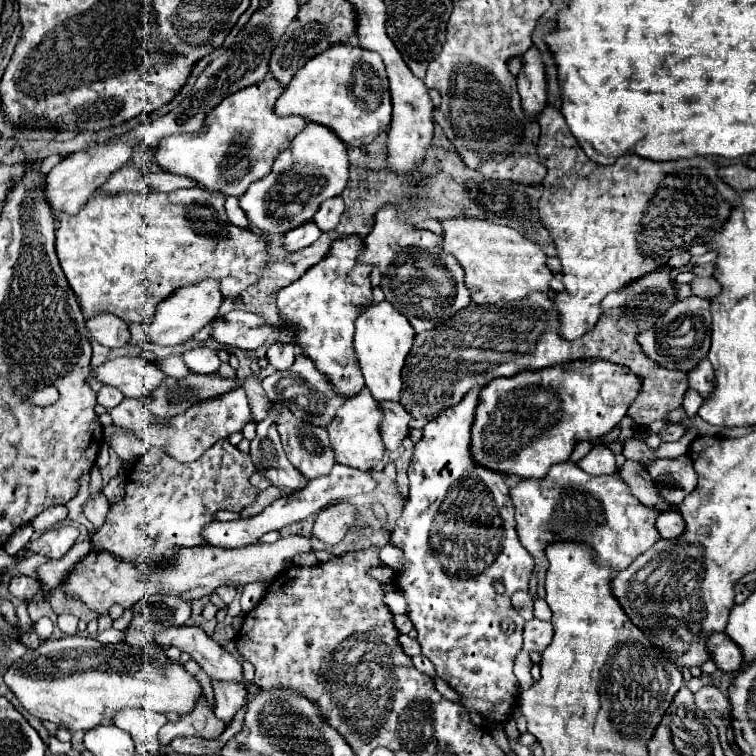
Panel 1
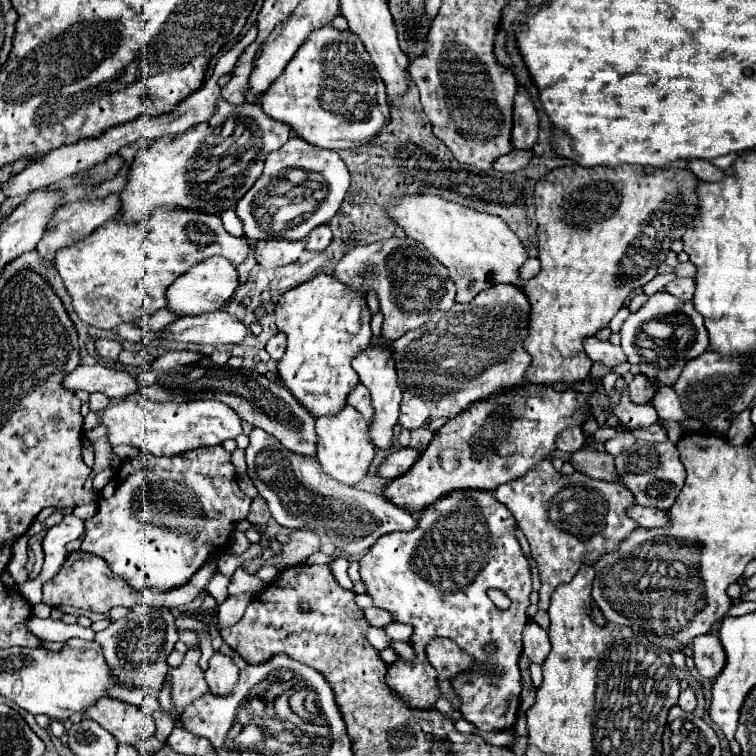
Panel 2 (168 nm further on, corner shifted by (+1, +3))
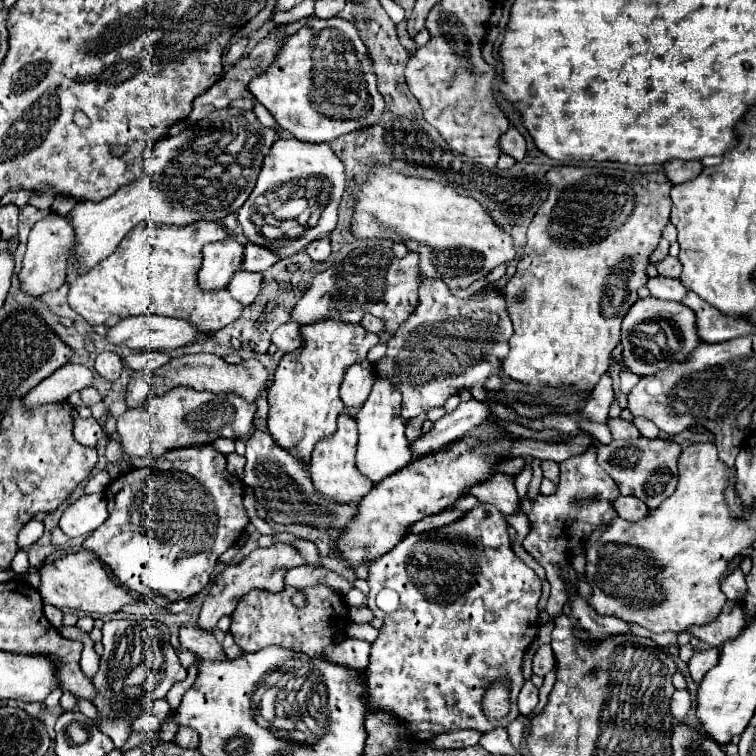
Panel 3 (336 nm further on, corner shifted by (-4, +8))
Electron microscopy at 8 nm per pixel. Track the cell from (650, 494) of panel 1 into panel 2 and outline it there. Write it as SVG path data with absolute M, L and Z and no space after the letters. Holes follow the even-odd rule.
M579 449L569 455L569 461L575 467L575 471L579 471L579 473L585 473L593 479L617 483L617 477L613 477L613 455L609 455L609 453Z

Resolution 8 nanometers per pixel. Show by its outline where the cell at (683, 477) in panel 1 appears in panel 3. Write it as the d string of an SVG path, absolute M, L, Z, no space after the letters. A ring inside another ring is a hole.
M644 438L638 440L612 440L608 446L600 442L592 442L596 448L596 458L602 470L614 478L614 482L620 488L620 494L624 496L636 496L648 508L658 508L662 500L666 500L678 484L678 456L682 454L682 446L674 440L662 440L662 438Z

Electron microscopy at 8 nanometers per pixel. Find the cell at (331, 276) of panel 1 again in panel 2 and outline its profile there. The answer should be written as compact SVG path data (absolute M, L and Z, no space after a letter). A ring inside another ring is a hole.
M317 275L311 281L287 291L279 299L275 307L275 319L277 319L279 331L287 335L285 355L277 363L279 381L291 391L291 395L299 401L299 405L309 409L309 413L315 419L323 415L339 413L345 407L345 397L359 383L359 377L353 371L351 361L365 349L365 345L371 343L371 329L369 329L371 315L369 315L365 297L341 285L331 275Z

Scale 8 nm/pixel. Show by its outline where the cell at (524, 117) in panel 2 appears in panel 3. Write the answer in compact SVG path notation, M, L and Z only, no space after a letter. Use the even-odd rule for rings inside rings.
M510 126L510 130L502 136L500 140L500 150L504 154L510 154L516 160L522 160L526 154L526 140L520 134L520 130L516 126Z

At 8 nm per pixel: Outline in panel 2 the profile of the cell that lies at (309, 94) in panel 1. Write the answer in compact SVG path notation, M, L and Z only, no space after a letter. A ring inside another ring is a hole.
M331 25L313 31L305 39L283 73L273 81L273 85L269 85L265 93L261 93L259 103L269 117L289 125L299 139L333 151L365 145L389 123L389 101L385 85L379 73L373 69L363 43L351 31L337 31Z

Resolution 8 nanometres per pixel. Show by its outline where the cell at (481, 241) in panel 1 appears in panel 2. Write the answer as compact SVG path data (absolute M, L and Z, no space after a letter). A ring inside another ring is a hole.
M427 193L393 199L385 207L385 211L393 219L393 223L405 231L407 237L423 243L431 257L447 267L449 279L457 289L457 303L473 301L479 291L489 289L495 283L517 285L521 281L517 271L527 261L527 251L501 217L487 215L465 205L451 203L439 195Z

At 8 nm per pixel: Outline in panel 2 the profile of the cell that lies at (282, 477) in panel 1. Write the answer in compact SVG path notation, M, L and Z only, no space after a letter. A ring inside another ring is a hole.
M253 429L249 433L249 447L245 449L247 475L251 477L255 489L265 499L271 517L289 529L307 529L315 533L325 533L329 541L343 553L363 553L381 535L393 531L411 531L419 521L393 505L385 505L385 499L375 493L361 491L357 487L333 485L321 473L315 457L303 457L285 449L275 437L269 437L263 429Z

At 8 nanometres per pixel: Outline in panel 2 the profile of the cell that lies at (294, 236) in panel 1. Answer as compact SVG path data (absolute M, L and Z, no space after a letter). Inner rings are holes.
M265 239L255 243L255 259L263 269L283 267L299 259L305 251L305 241L285 241L285 239Z

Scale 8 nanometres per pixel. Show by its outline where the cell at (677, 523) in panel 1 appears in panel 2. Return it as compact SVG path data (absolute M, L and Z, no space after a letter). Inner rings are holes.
M633 505L633 509L627 509L627 515L635 523L639 523L641 527L663 527L663 525L667 525L667 511L645 509L645 507Z

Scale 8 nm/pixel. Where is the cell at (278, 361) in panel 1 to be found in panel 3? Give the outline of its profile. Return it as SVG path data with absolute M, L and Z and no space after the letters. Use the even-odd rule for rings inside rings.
M286 322L280 328L274 330L272 334L272 342L276 344L278 350L282 352L292 352L300 346L300 338L298 338L298 324L294 322Z

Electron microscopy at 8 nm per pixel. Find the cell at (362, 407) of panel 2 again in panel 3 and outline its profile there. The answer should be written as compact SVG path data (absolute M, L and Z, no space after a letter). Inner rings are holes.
M368 360L350 366L346 370L346 376L344 376L344 382L340 388L340 398L342 398L344 406L354 412L358 408L362 408L362 404L366 402L366 396L368 396L368 382L374 382L374 380L376 380L376 372Z

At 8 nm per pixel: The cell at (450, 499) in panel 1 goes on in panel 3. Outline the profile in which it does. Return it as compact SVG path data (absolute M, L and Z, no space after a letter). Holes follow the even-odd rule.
M480 502L476 508L464 512L454 524L422 534L406 534L396 548L368 564L366 582L370 586L368 608L376 618L384 620L378 640L372 644L370 664L366 668L368 702L374 708L396 714L418 734L444 734L460 728L490 732L508 726L520 716L518 692L524 682L522 658L538 634L538 600L542 594L542 582L536 572L514 554L508 522L496 506ZM382 588L398 592L398 610L384 612L376 606L374 600ZM504 674L512 680L510 712L502 720L488 720L480 708L482 694L490 680Z

